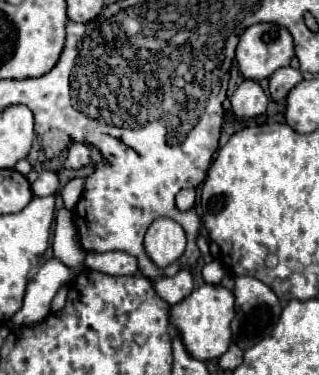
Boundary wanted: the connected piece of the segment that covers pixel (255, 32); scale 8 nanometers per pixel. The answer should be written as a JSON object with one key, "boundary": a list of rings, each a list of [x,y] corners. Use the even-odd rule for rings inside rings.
{"boundary":[[[271,22],[249,26],[237,46],[239,70],[249,80],[269,78],[293,58],[293,36],[287,28]]]}

